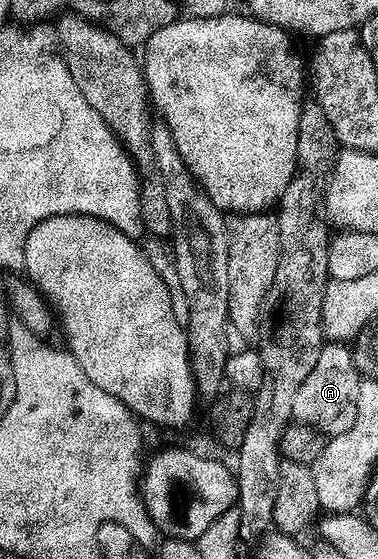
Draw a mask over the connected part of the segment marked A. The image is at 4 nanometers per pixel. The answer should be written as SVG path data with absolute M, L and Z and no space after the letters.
M322 344L319 351L319 359L315 359L315 367L311 367L311 375L307 375L307 379L303 379L303 387L299 387L299 391L295 391L294 418L300 424L315 427L320 433L326 435L351 431L351 427L355 423L355 411L359 403L359 387L362 380L361 372L355 367L353 350L348 344Z

